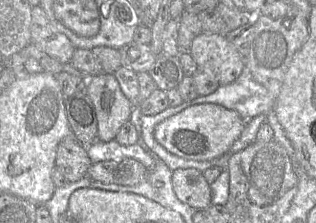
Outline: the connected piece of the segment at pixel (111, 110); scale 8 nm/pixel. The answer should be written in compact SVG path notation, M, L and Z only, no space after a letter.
M114 74L89 77L87 94L94 104L98 123L98 141L115 139L120 128L129 121L134 105L120 88Z

